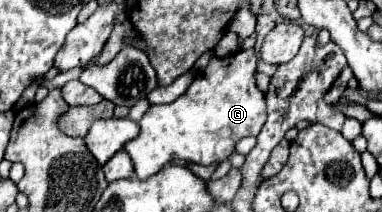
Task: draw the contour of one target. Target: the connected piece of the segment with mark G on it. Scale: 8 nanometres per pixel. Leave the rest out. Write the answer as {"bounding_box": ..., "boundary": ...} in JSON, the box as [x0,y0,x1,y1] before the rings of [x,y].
{"bounding_box":[124,48,266,181],"boundary":[[[254,48],[240,50],[226,58],[214,56],[178,100],[150,106],[140,120],[138,138],[124,144],[124,150],[134,162],[136,176],[146,180],[176,158],[200,166],[218,164],[220,168],[214,170],[213,181],[226,176],[232,168],[230,154],[234,154],[236,142],[246,136],[256,136],[266,122],[264,94],[256,88],[256,60]]]}

